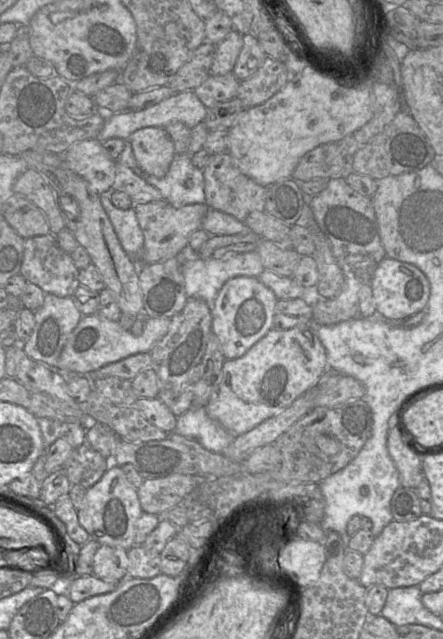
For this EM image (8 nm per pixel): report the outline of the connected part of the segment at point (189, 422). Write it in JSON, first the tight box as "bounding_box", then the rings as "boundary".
{"bounding_box":[174,407,236,454],"boundary":[[[206,407],[190,408],[178,416],[174,432],[197,441],[211,452],[221,454],[236,437],[210,418]]]}

